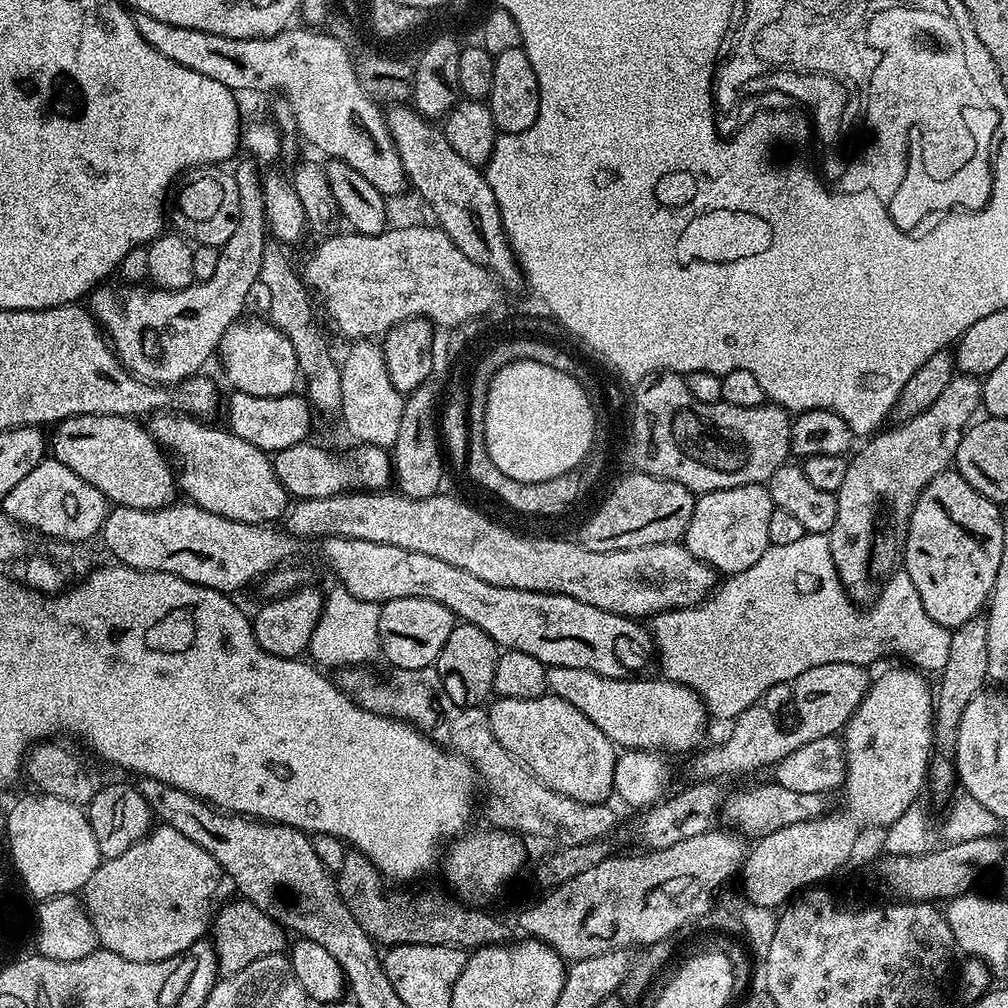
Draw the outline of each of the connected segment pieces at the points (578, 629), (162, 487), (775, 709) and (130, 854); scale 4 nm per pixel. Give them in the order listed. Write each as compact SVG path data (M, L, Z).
M325 536L319 541L320 552L332 572L344 583L343 591L359 600L385 604L394 598L426 598L430 602L438 602L452 611L452 615L463 623L478 626L478 630L486 630L490 638L501 649L522 650L522 654L534 654L548 668L558 666L574 666L578 670L590 670L594 674L602 674L606 678L619 680L640 674L648 655L653 655L654 641L652 633L644 628L639 619L631 616L619 616L610 610L598 610L598 606L590 606L586 602L578 602L569 596L559 596L549 592L531 592L506 586L490 586L490 582L482 582L482 578L474 578L466 570L458 566L450 566L450 562L442 562L442 558L434 558L430 554L418 554L418 550L406 550L402 546L390 546L382 542L362 542L358 538L342 538L341 536Z
M71 416L55 425L50 452L62 466L70 466L78 478L90 482L105 500L121 508L167 508L178 496L178 476L168 465L165 449L139 419L131 416Z
M830 662L826 666L814 666L806 670L806 674L798 674L798 678L774 686L758 703L736 717L731 725L732 733L721 744L716 744L713 748L706 749L705 752L697 751L691 757L693 758L691 779L696 782L716 782L721 779L719 776L736 776L739 772L756 772L759 768L769 767L768 769L771 769L779 764L782 758L786 758L786 754L794 754L794 750L806 746L806 742L837 735L848 723L848 719L858 710L858 706L868 693L870 685L868 672L869 669L863 664Z
M160 824L124 854L105 859L98 870L94 870L90 882L84 885L82 899L101 949L118 954L130 962L158 962L180 955L209 931L212 895L220 880L222 873L218 862L214 862L214 858L202 850L202 846L190 842L186 834L178 834L178 830L168 824Z

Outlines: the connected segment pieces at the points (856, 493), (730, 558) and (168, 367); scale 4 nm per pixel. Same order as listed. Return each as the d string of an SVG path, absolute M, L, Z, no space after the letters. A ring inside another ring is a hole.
M953 375L950 386L946 386L946 390L938 394L938 402L922 410L922 414L897 423L897 428L885 427L877 431L865 443L869 444L856 457L848 460L846 479L836 492L838 518L834 518L834 526L826 535L838 578L844 583L848 597L857 605L868 606L879 599L884 585L901 567L910 514L914 510L916 500L924 487L938 474L949 471L950 465L955 461L958 442L962 442L964 429L973 423L977 415L975 412L979 413L982 408L980 385L981 381L977 377Z
M743 484L726 490L714 490L696 496L690 526L684 531L682 543L694 558L711 564L720 574L750 570L769 548L769 523L772 499L764 484Z
M247 159L235 161L240 213L234 234L230 234L222 246L218 267L212 277L177 292L147 286L132 288L120 297L100 286L91 293L90 311L110 341L112 351L133 376L147 384L175 386L197 375L203 369L200 367L211 356L213 359L217 355L225 330L243 313L240 311L247 306L252 287L257 287L262 270L267 214L263 204L261 165L255 159Z

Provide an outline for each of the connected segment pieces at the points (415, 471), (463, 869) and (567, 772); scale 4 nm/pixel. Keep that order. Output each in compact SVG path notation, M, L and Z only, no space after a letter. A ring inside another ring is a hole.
M429 382L418 387L405 397L398 437L392 447L393 477L397 489L414 500L439 493L446 470L444 450L439 435L441 393L435 383ZM399 486L399 487L398 487Z
M492 826L489 832L471 832L453 839L447 845L442 856L442 868L444 864L444 876L449 884L447 887L461 901L476 906L480 904L479 900L494 899L519 874L524 864L525 841L519 835L496 826Z
M551 694L534 698L501 696L493 699L486 711L494 738L550 790L587 804L605 803L607 796L613 795L618 749L582 710L574 710L570 702Z

